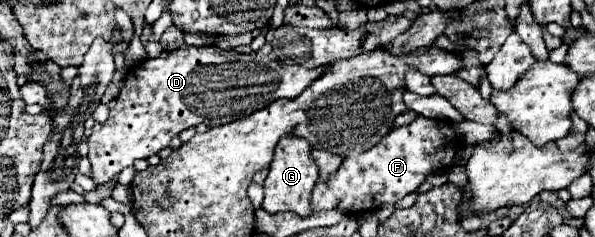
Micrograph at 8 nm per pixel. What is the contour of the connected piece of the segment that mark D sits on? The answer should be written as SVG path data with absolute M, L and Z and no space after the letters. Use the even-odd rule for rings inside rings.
M184 46L180 50L164 52L154 60L148 58L128 72L124 88L116 98L116 106L110 110L108 120L88 138L88 160L92 164L90 178L96 186L106 184L124 168L132 166L134 160L158 154L158 150L166 148L174 136L200 122L206 126L220 126L256 112L262 106L266 108L278 98L290 100L300 96L318 76L322 76L322 72L326 72L326 68L330 66L306 70L298 64L288 66L284 62L274 62L272 56L256 58L254 52L238 54L216 46ZM254 86L264 86L258 88L258 96L254 94ZM240 88L248 90L242 98L226 98L226 92ZM208 92L214 92L214 110L198 100Z

